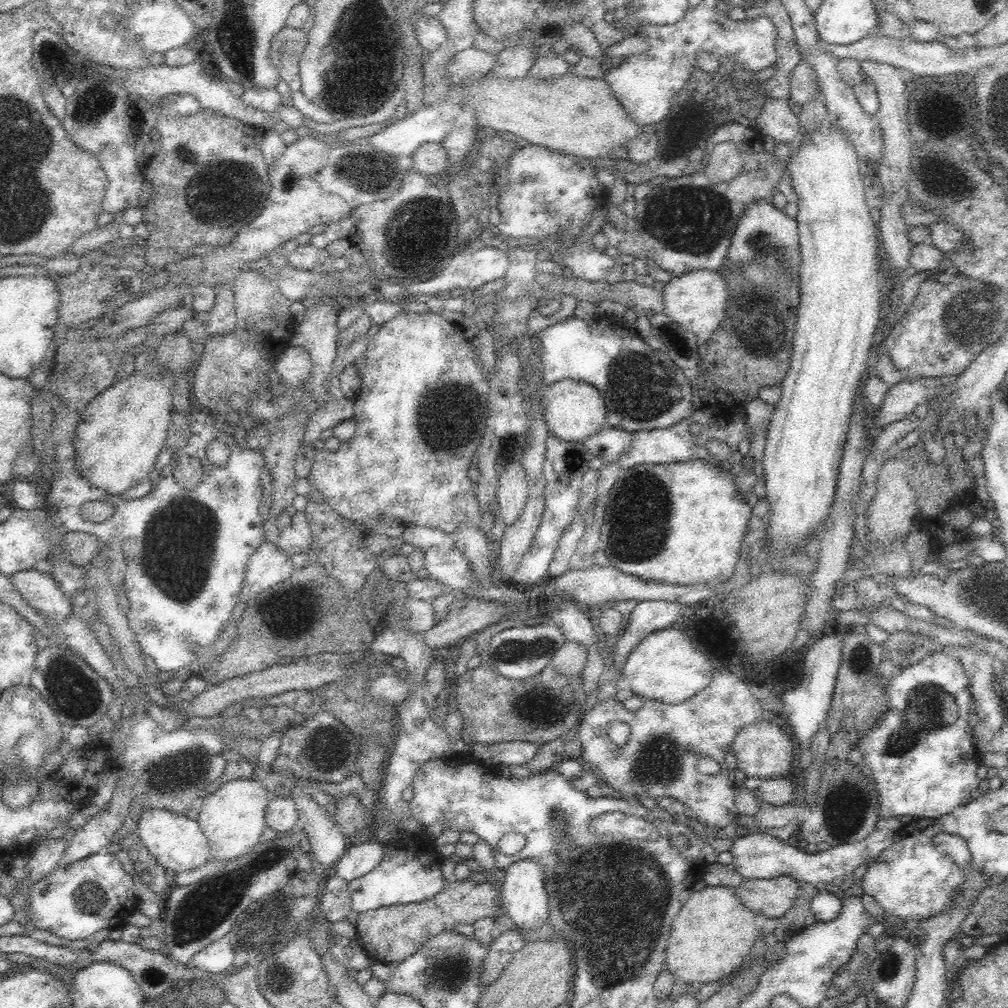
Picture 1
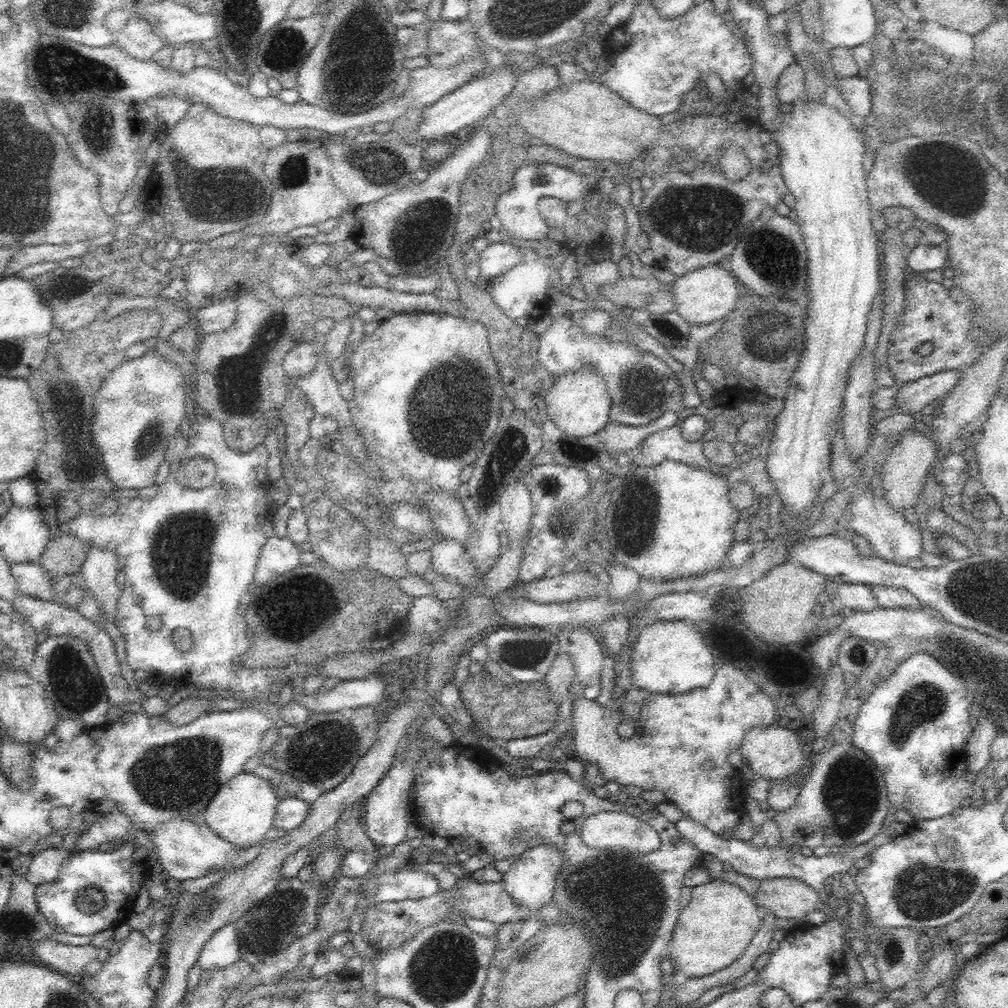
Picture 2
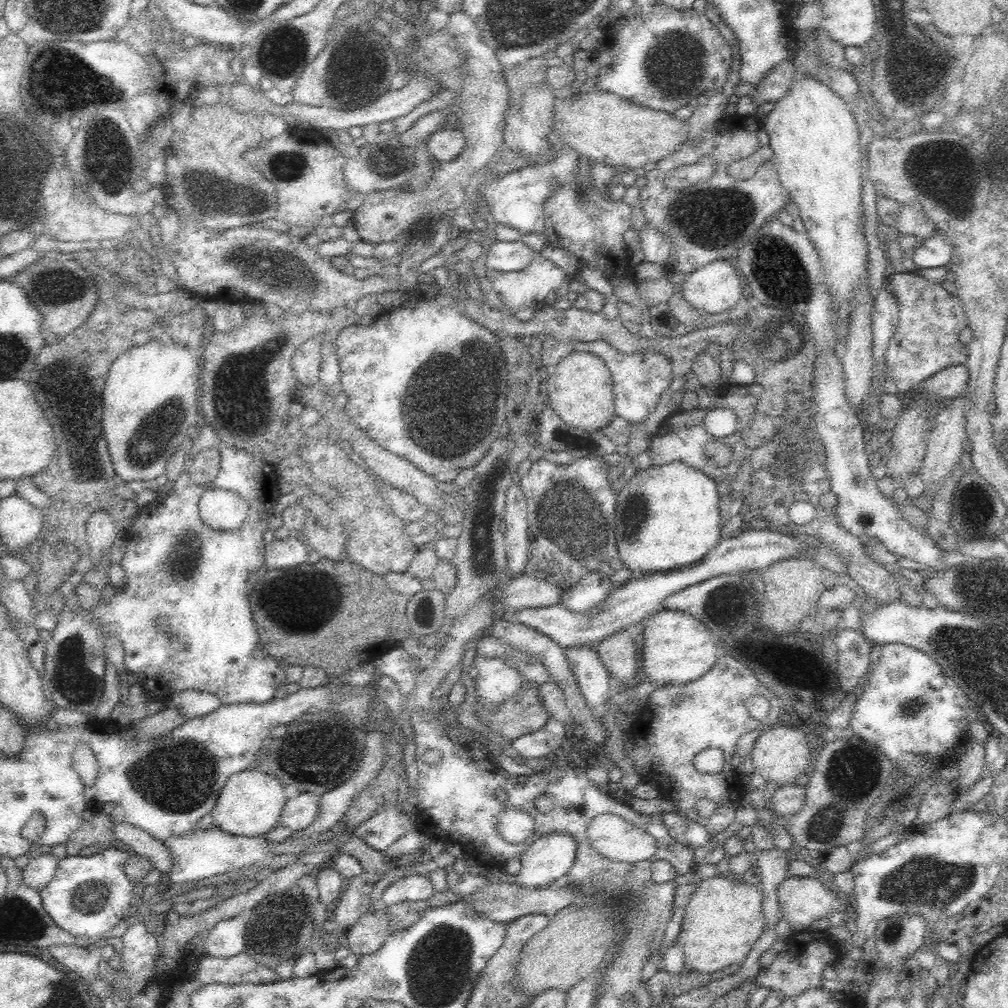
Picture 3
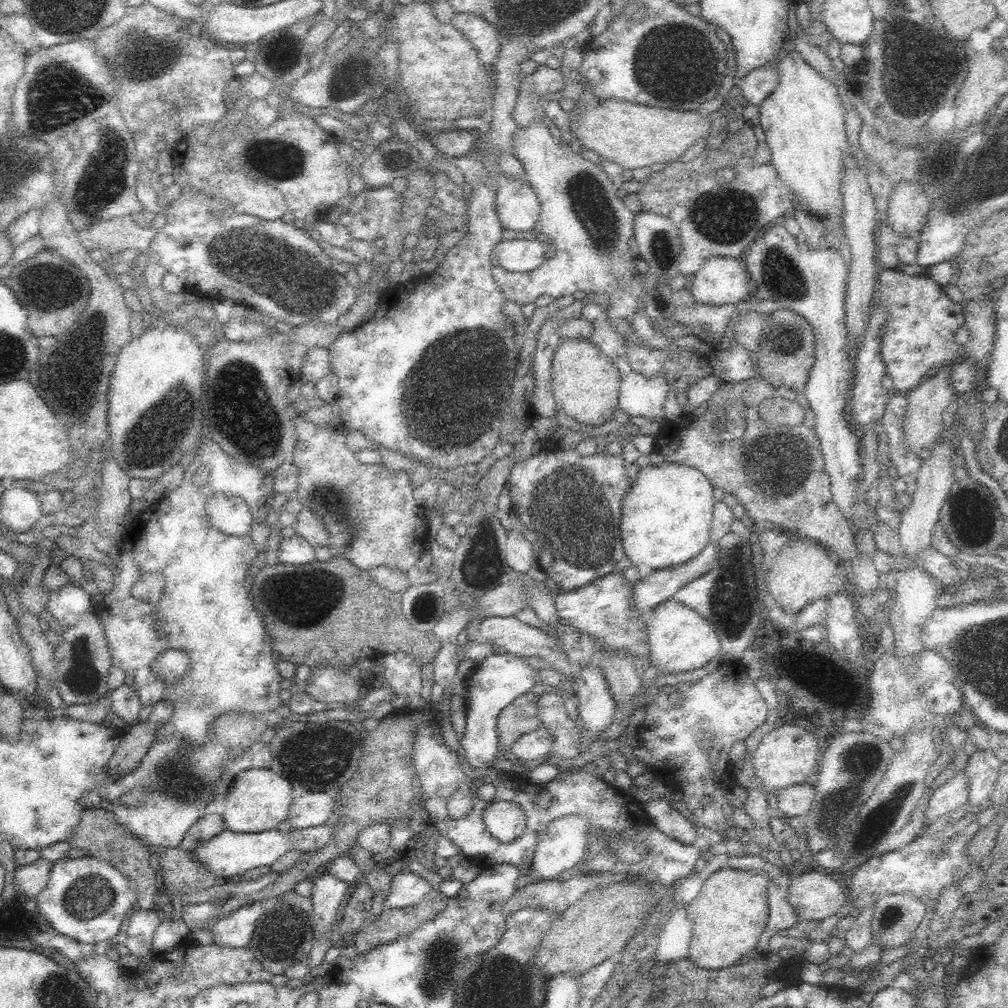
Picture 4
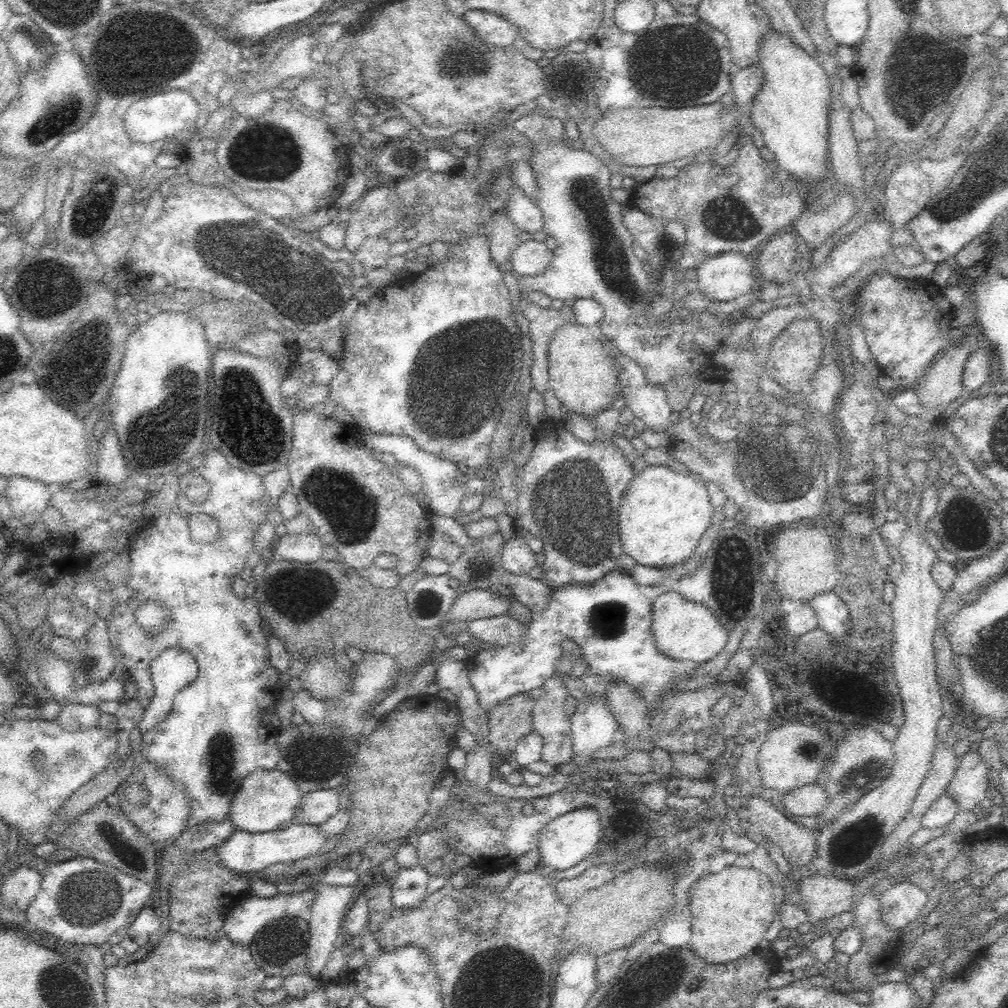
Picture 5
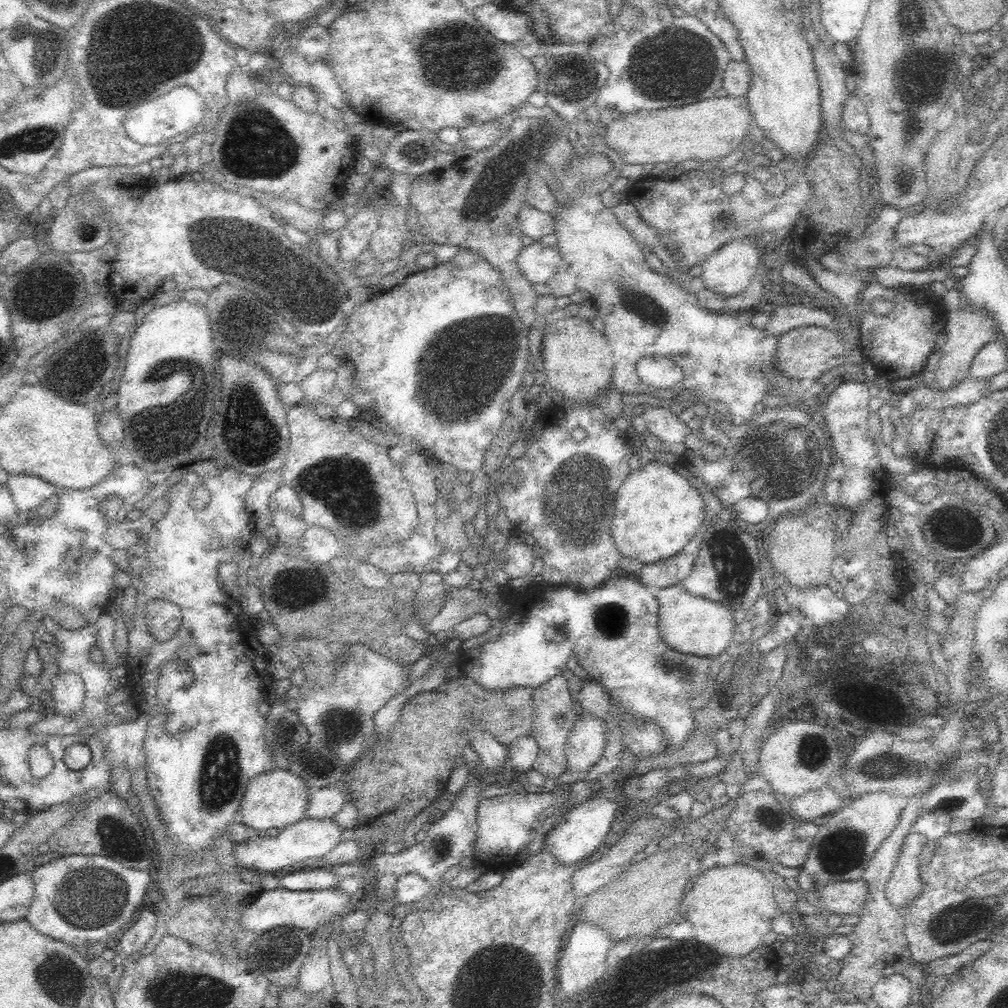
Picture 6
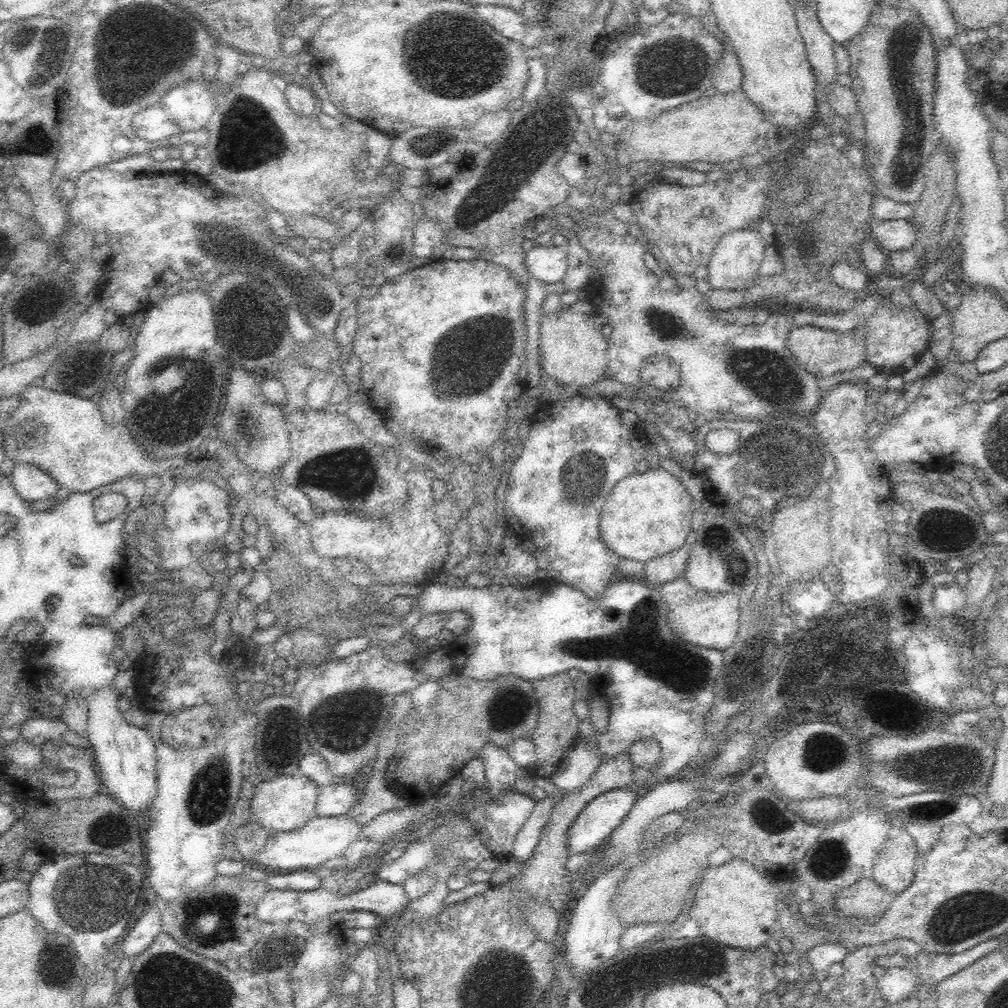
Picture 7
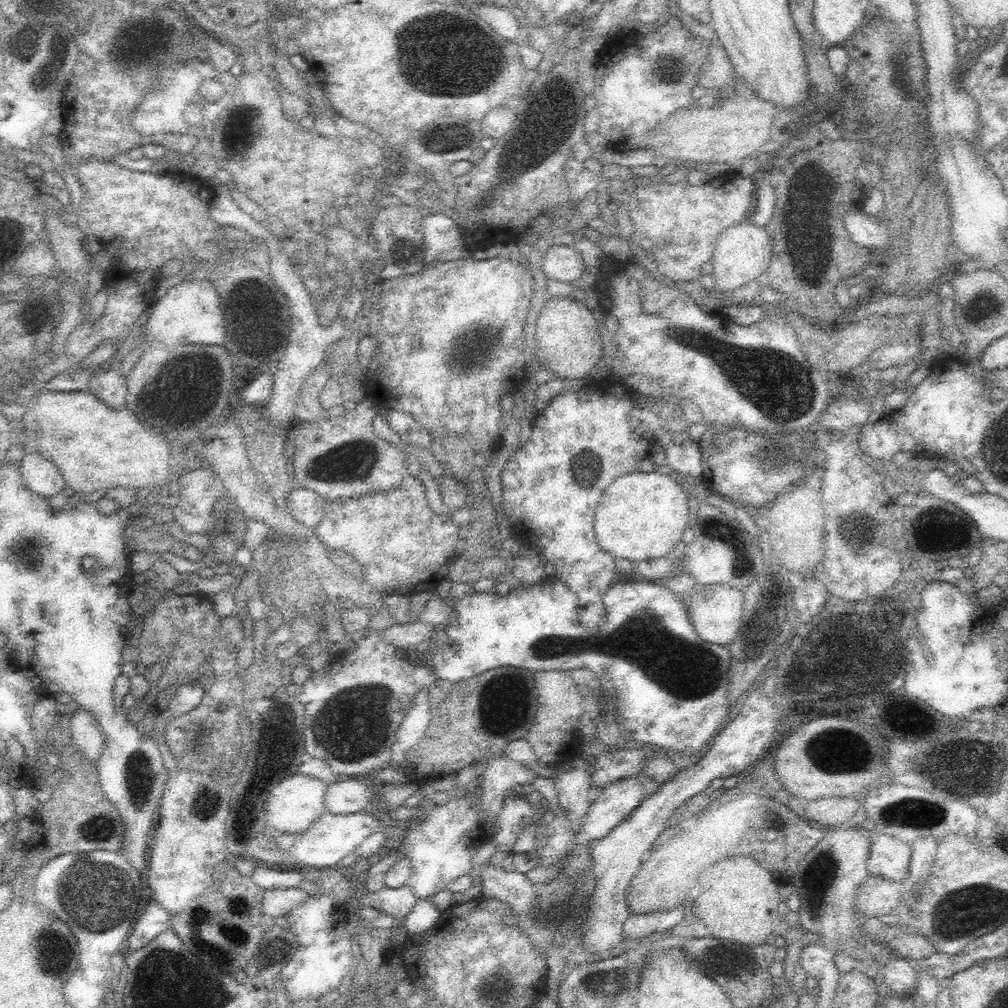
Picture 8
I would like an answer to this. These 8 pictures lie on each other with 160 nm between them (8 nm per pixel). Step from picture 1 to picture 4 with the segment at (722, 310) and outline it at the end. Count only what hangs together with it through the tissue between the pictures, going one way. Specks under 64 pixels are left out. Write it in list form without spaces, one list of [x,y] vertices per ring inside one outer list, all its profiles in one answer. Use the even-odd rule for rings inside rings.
[[[710,257],[688,285],[693,301],[709,306],[740,303],[751,295],[749,273],[742,258]]]

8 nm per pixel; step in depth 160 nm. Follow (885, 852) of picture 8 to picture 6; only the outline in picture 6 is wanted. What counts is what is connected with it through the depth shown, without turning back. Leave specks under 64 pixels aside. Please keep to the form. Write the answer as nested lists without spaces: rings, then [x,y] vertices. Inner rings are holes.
[[[911,831],[900,846],[900,856],[885,886],[885,896],[891,905],[900,910],[909,906],[923,890],[920,881],[919,856],[922,847],[929,843],[922,834]]]

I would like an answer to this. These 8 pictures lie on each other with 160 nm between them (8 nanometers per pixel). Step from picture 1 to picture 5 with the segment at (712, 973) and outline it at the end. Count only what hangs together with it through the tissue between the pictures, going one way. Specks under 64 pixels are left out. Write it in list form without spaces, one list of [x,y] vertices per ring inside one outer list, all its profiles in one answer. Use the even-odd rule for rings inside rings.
[[[728,866],[718,874],[705,875],[694,881],[690,894],[692,910],[691,929],[694,932],[690,948],[696,956],[710,964],[728,964],[757,950],[758,944],[766,935],[774,920],[773,884],[770,879],[751,866],[736,868]]]

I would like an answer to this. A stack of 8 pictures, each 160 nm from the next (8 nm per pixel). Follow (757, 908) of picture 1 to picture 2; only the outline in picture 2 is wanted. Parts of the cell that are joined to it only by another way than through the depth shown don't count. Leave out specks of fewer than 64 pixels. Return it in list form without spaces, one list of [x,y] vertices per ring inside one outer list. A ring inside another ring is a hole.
[[[764,878],[760,881],[760,890],[756,894],[755,901],[760,908],[769,911],[779,918],[792,918],[799,923],[806,921],[806,917],[823,904],[824,895],[818,895],[816,890],[797,878]]]

